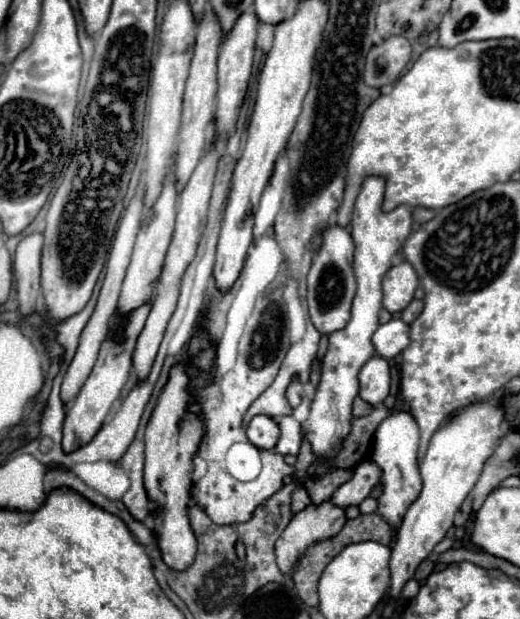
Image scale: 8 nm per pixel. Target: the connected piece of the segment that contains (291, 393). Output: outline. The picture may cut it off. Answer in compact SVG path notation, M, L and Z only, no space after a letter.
M293 377L291 385L287 387L287 399L291 407L297 407L301 403L301 391L303 391L303 383L299 381L299 377Z

